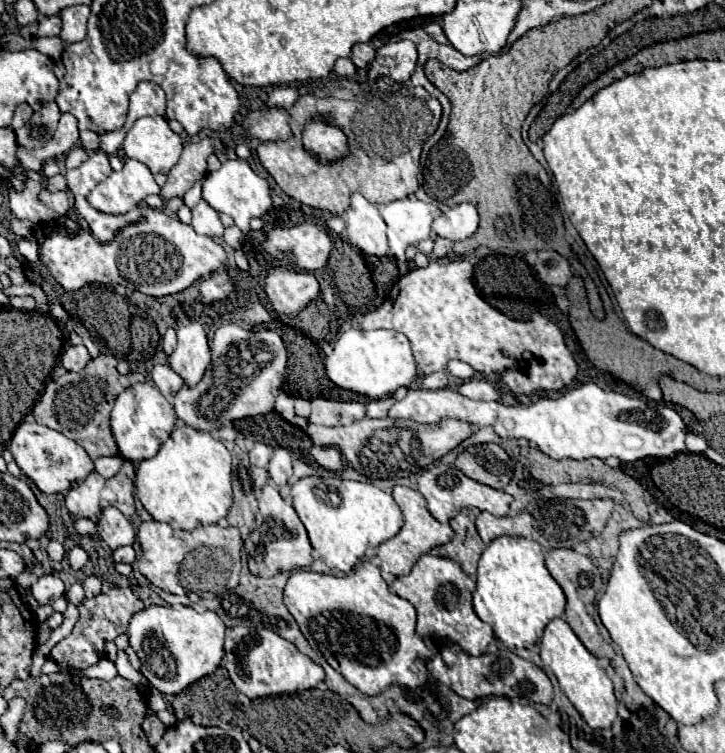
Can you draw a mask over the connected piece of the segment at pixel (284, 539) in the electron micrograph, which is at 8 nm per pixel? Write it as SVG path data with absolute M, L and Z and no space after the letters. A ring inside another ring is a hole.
M271 486L263 488L255 522L257 522L255 530L251 532L249 540L245 540L249 570L255 576L269 578L269 576L275 576L277 572L289 572L295 568L305 568L313 562L313 548L309 544L307 530L303 526L303 522L299 520L295 508L291 504L287 504L275 488L271 488Z

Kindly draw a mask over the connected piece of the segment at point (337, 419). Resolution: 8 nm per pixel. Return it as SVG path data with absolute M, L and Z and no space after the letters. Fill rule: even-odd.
M315 398L311 402L309 422L321 426L347 426L365 418L365 406L361 402L337 402L327 398Z

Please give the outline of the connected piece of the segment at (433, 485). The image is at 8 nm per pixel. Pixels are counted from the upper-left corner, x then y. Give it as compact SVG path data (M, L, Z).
M435 464L427 468L425 472L419 474L419 492L425 496L427 508L432 516L441 523L448 523L459 510L464 508L477 508L477 510L487 510L493 516L505 516L511 504L511 496L505 494L503 490L495 490L491 486L485 486L481 482L471 480L465 476L461 470L449 464Z

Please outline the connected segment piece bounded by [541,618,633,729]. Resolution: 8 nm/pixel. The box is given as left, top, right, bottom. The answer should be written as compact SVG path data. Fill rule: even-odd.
M555 618L547 624L541 636L541 660L543 668L555 674L565 696L571 700L571 704L579 710L579 714L585 718L585 722L591 728L612 729L616 721L627 723L633 715L617 700L615 686L611 684L609 676L605 674L603 668L599 668L597 658L581 644L581 640L575 636L575 632L569 628L565 620Z

